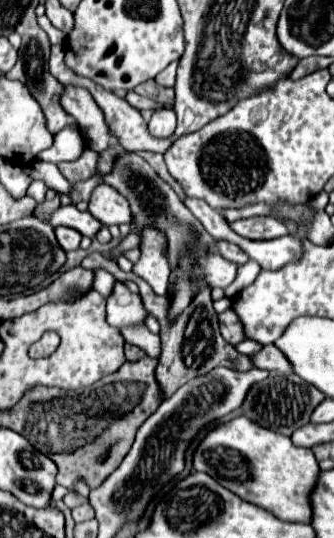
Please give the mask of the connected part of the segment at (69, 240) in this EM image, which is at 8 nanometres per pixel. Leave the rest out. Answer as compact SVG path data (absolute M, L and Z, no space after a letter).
M55 227L55 237L57 237L59 245L63 247L63 251L79 249L79 241L81 241L79 231L69 229L69 227Z

